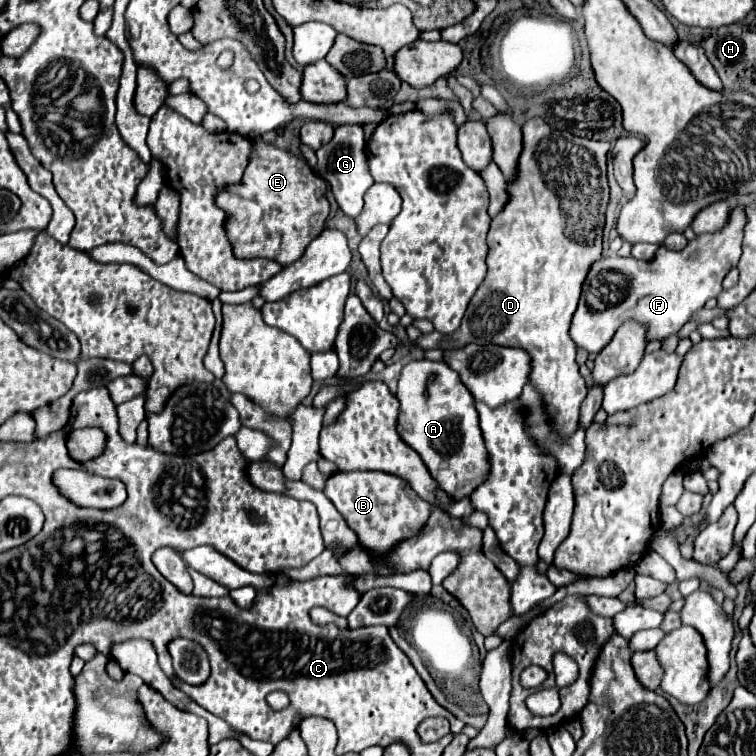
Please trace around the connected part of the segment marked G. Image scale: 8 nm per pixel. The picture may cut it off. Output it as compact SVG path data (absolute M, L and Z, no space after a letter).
M355 124L355 126L339 126L335 128L333 138L321 146L321 150L317 150L317 158L319 158L319 172L325 178L329 190L335 194L335 200L339 204L339 208L349 216L349 218L357 218L363 210L363 196L365 192L375 184L373 176L369 174L369 166L367 166L367 154L365 154L365 140L363 140L363 130Z

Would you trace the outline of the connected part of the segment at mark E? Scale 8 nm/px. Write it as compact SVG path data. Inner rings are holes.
M255 136L253 154L251 154L249 166L245 168L241 182L227 184L215 196L215 204L223 212L227 212L225 234L229 236L235 258L261 256L261 258L275 260L283 266L299 260L303 256L305 248L311 244L311 240L315 240L325 228L325 220L329 216L329 200L327 200L325 192L327 192L325 182L311 172L311 168L307 166L307 162L303 158L295 156L291 150L283 150L283 148L277 148L269 142L265 142L261 136Z

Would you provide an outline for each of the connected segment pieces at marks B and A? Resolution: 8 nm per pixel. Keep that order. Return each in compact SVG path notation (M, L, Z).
M335 472L327 478L323 494L343 514L347 524L359 536L359 546L373 558L387 556L401 540L417 536L431 514L431 504L421 500L417 492L401 476L389 472Z
M443 360L409 362L401 370L397 398L401 402L401 438L419 452L429 468L429 474L447 496L451 496L455 502L471 496L473 488L481 486L489 476L489 454L479 428L473 396L461 382L459 374Z

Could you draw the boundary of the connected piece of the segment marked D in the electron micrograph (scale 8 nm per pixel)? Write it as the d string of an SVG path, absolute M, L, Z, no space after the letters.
M539 116L523 124L523 150L517 160L517 174L513 180L507 182L509 200L503 206L503 210L491 220L491 230L487 234L489 270L485 280L477 288L475 296L471 298L461 326L451 336L423 334L413 344L423 350L427 348L457 350L471 342L483 340L483 344L499 344L499 346L527 350L531 354L531 366L533 366L529 380L543 394L553 424L561 434L565 434L565 432L573 432L573 424L577 424L579 420L579 406L587 396L587 384L579 374L579 366L575 362L577 346L569 336L569 324L577 308L585 276L589 274L593 262L601 258L605 210L609 202L609 184L607 184L605 168L607 168L607 152L611 144L577 138L571 132L565 134L565 138L555 130L551 134L549 132L551 126Z

